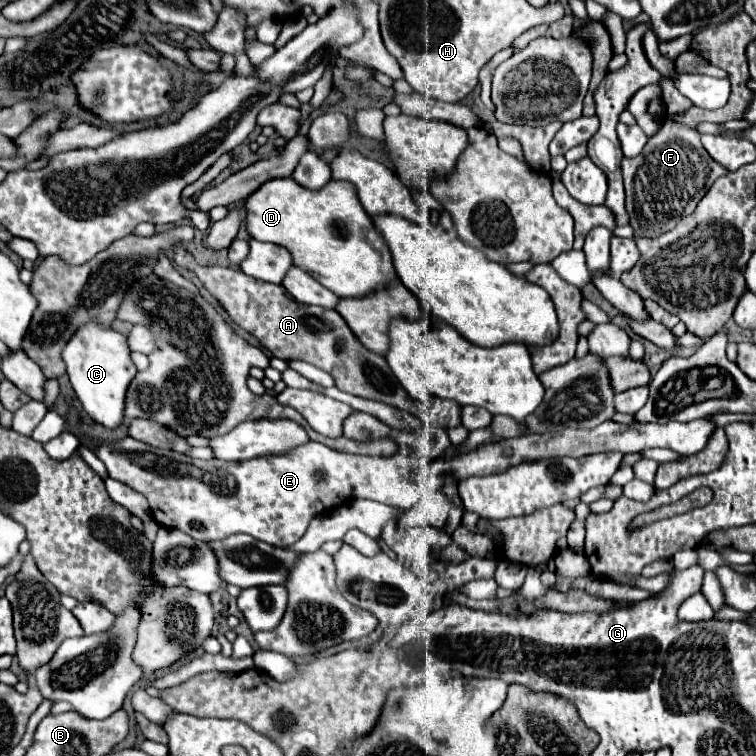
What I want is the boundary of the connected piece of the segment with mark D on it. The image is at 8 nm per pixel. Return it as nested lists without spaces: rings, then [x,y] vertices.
[[[292,177],[270,179],[246,199],[246,227],[256,241],[286,247],[296,267],[338,297],[366,297],[396,281],[390,249],[372,217],[362,209],[350,181],[330,181],[320,191],[302,189]]]

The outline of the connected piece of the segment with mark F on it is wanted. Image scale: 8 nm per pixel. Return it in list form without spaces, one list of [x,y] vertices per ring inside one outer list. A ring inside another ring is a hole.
[[[662,77],[660,79],[662,99],[668,107],[668,115],[664,121],[664,129],[654,135],[642,153],[632,159],[622,161],[622,175],[624,175],[624,187],[626,187],[626,209],[630,215],[630,225],[634,227],[634,233],[640,235],[642,231],[650,231],[652,237],[670,231],[676,227],[676,223],[692,211],[698,201],[708,193],[708,189],[714,185],[714,181],[728,173],[724,165],[720,165],[716,159],[710,157],[710,153],[702,147],[698,131],[692,131],[688,127],[682,127],[682,123],[676,121],[678,115],[686,113],[686,109],[692,107],[692,101],[674,87],[672,79]]]

